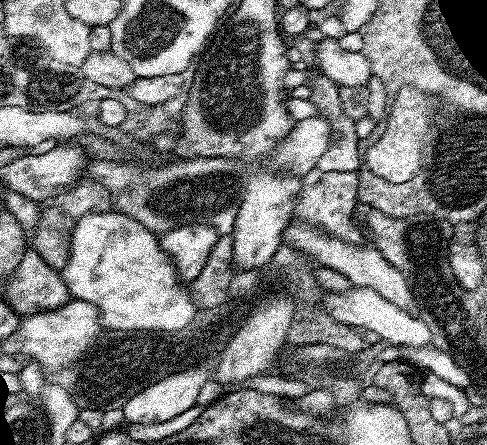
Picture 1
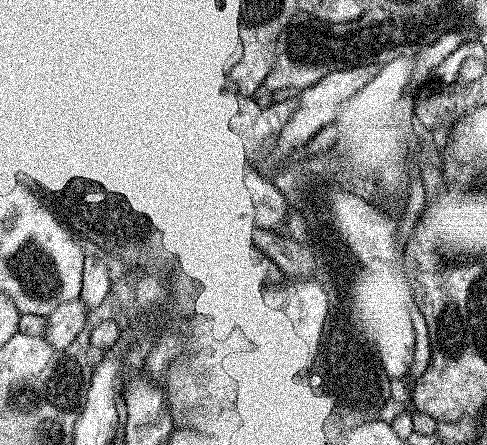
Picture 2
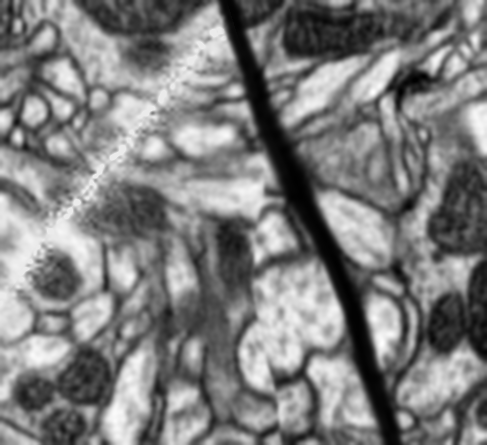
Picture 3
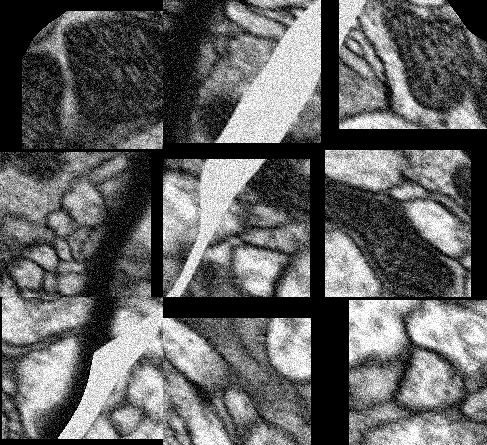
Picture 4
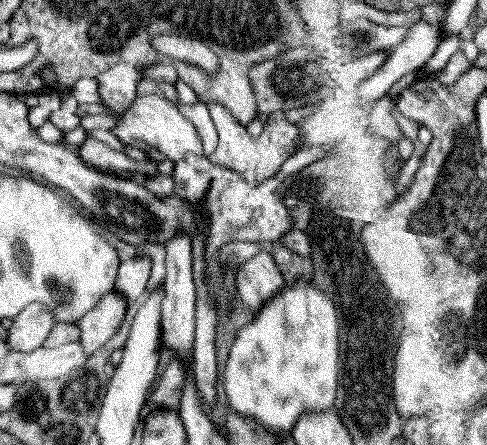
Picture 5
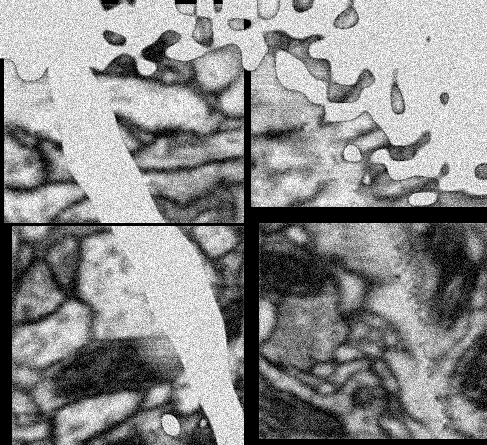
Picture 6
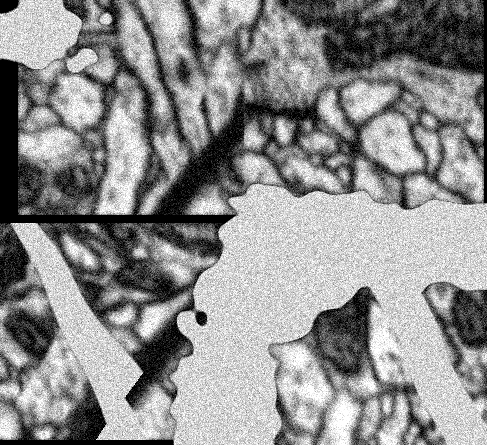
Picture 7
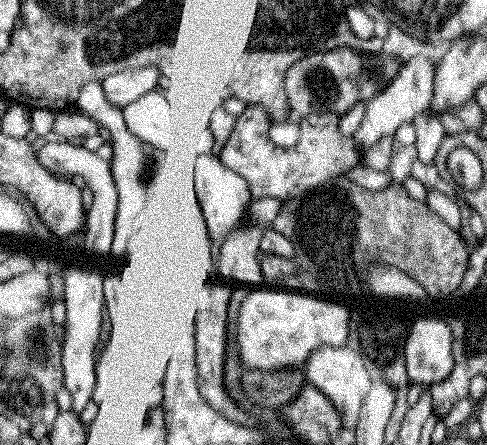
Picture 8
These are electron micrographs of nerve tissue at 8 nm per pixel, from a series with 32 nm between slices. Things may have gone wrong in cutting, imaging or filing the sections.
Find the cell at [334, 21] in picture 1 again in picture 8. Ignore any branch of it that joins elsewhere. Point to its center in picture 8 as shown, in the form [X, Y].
[43, 118]

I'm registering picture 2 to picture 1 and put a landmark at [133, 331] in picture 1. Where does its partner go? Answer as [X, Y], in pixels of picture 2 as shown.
[318, 346]

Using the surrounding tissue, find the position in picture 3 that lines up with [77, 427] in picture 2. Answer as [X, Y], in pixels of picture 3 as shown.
[99, 418]

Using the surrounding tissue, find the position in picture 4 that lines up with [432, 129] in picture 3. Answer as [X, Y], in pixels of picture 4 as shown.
[303, 2]

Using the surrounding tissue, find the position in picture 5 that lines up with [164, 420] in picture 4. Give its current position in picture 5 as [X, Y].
[114, 342]

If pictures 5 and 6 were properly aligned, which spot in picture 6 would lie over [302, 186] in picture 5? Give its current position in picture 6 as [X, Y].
[305, 277]

